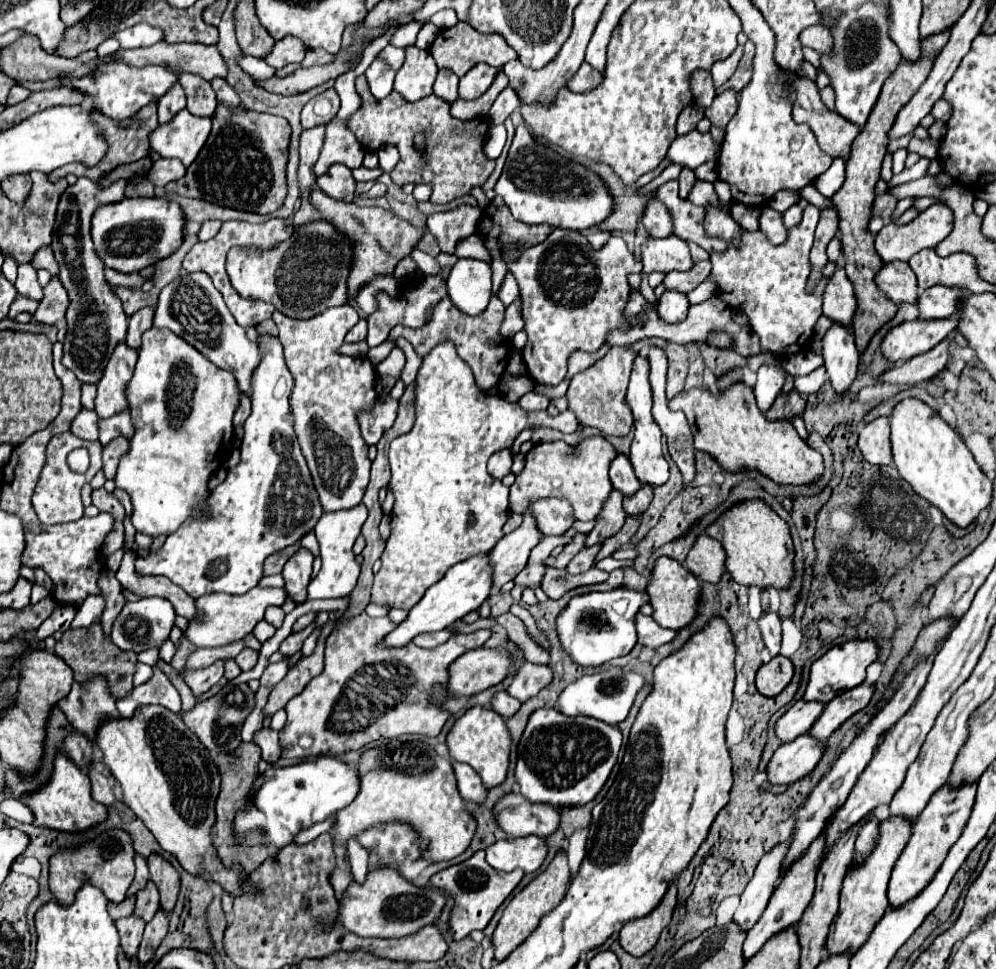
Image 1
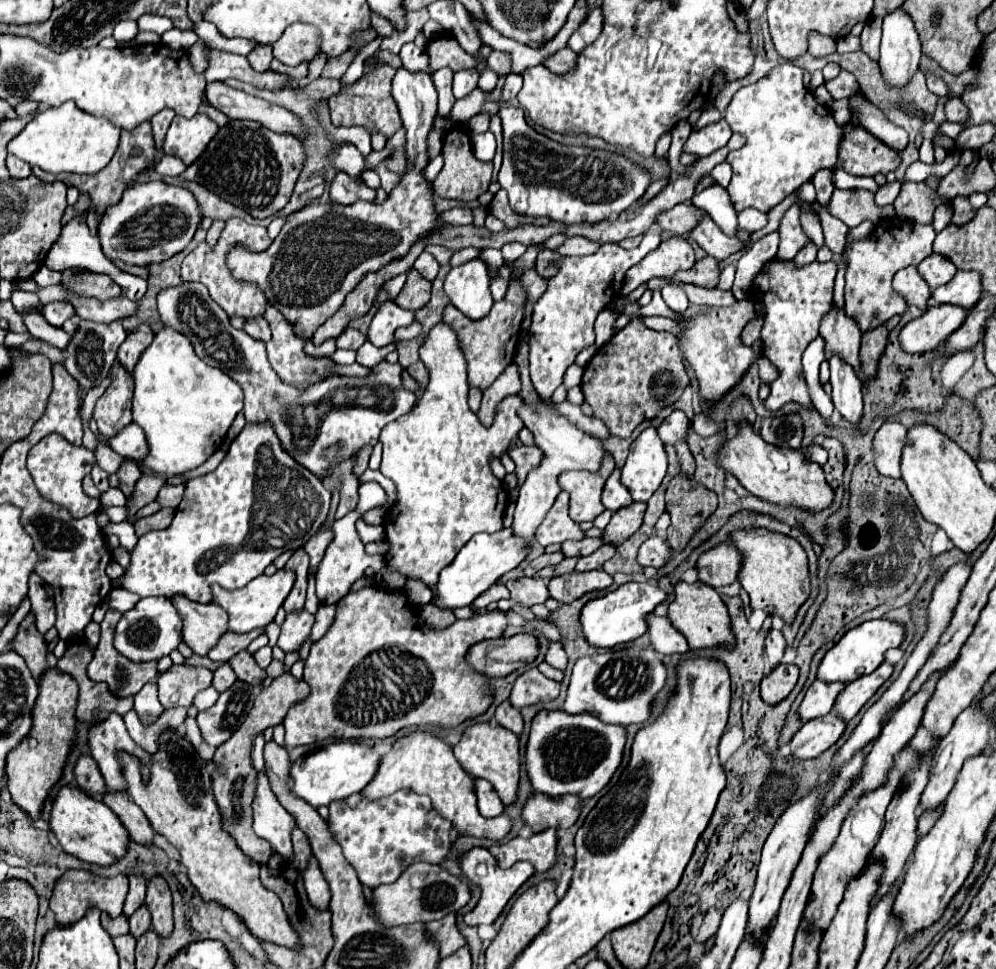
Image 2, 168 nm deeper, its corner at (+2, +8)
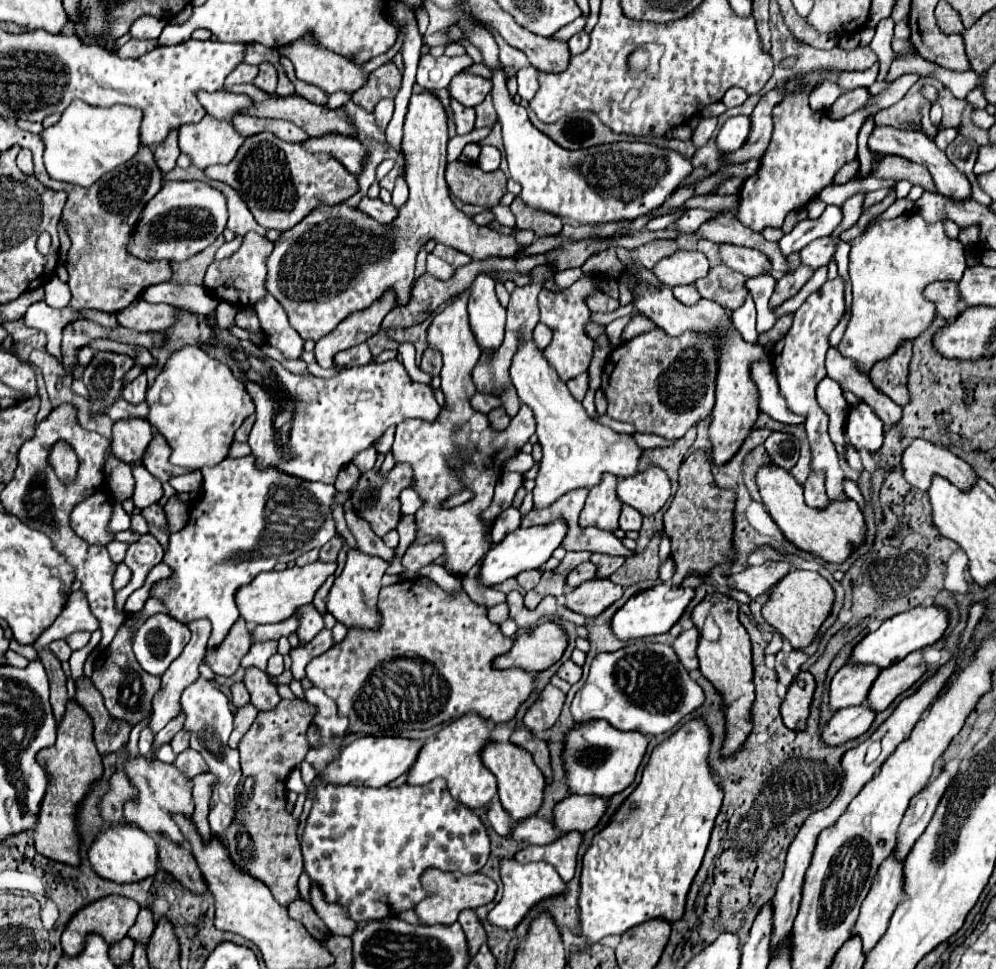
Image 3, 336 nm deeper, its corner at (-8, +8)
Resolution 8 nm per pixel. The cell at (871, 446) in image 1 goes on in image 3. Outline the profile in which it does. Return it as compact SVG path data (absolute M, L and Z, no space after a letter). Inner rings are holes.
M922 439L914 441L906 449L902 457L902 467L906 481L920 491L928 491L934 475L948 479L952 485L956 485L962 491L972 489L978 479L974 469L964 459L960 459L946 447L940 445L936 447Z

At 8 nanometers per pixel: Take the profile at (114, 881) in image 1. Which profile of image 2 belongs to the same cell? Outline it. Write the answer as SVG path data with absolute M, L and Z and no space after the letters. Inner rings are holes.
M68 869L56 883L54 893L50 899L50 909L56 915L56 923L70 925L78 921L88 907L98 907L100 911L108 911L110 917L118 917L122 913L122 905L128 893L128 877L126 875L114 875L114 877L100 877L92 871L84 869Z

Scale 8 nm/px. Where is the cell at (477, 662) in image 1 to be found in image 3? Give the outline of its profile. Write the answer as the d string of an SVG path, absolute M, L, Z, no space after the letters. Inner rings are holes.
M548 621L516 637L512 649L494 659L496 669L520 667L528 673L540 673L552 667L568 647L568 633L562 625Z

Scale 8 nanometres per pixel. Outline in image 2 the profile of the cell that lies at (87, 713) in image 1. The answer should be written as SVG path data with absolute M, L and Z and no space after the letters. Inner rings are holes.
M110 713L104 721L92 723L88 727L88 747L90 755L98 763L108 789L126 791L126 781L120 771L120 761L116 759L116 751L128 751L136 755L144 763L144 777L148 777L150 753L140 749L128 735L126 725L118 713Z

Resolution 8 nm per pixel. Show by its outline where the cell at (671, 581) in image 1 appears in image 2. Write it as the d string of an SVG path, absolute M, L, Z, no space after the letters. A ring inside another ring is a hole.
M678 581L674 585L674 601L668 605L668 619L688 639L688 645L692 649L704 649L716 643L726 643L726 645L734 643L726 605L722 603L716 589L712 589L710 585L704 585L702 581L696 581L696 583Z

